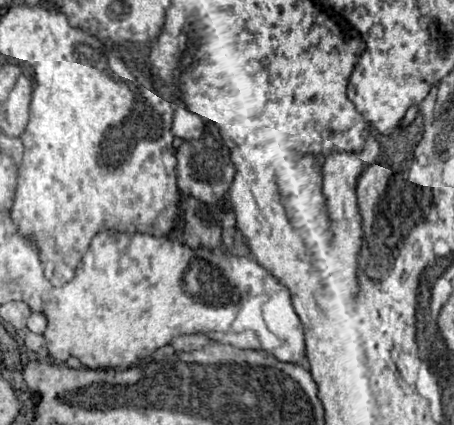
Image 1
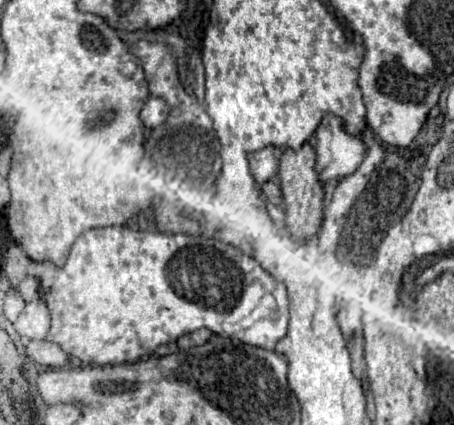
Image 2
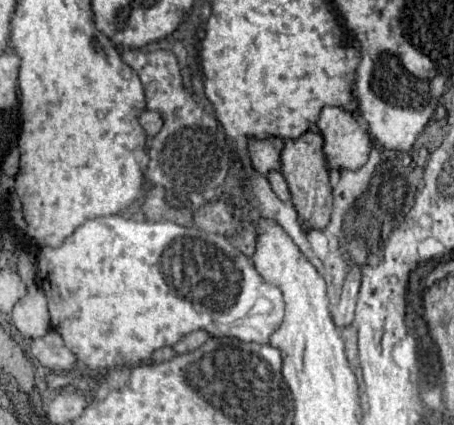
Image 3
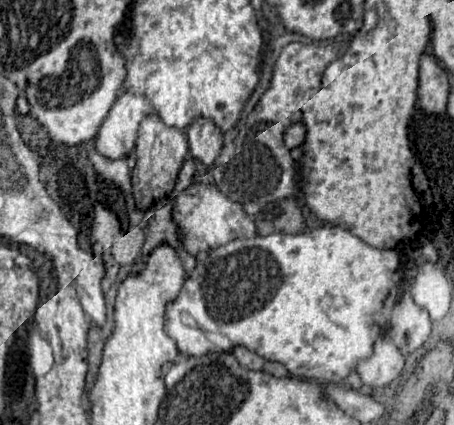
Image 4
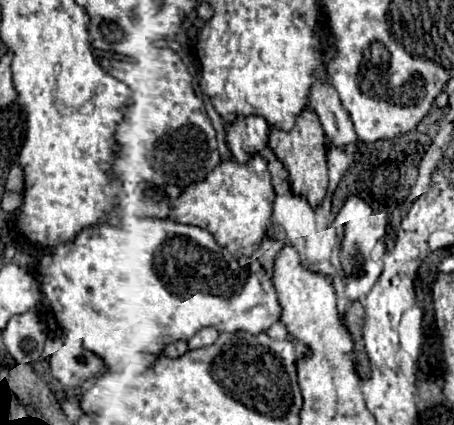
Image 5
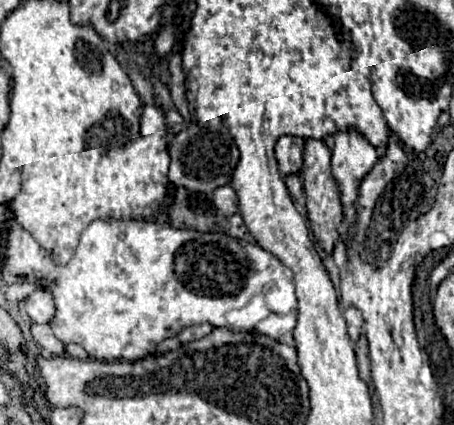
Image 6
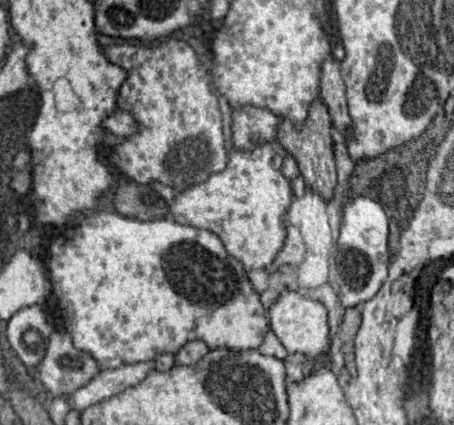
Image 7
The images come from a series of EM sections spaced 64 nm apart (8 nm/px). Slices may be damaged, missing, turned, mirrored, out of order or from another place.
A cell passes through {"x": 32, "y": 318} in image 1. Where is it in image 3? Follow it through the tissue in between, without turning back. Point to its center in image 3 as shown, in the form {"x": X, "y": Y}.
{"x": 31, "y": 316}

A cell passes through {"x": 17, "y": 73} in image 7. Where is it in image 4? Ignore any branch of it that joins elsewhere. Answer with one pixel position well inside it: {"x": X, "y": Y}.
{"x": 432, "y": 85}

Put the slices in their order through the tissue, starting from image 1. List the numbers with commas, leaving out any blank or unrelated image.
1, 6, 2, 3, 4, 5, 7

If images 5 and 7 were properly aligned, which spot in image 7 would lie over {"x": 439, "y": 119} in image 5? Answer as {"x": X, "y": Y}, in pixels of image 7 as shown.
{"x": 442, "y": 132}

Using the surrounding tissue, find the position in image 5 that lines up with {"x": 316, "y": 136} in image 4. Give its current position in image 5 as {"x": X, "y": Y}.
{"x": 113, "y": 134}

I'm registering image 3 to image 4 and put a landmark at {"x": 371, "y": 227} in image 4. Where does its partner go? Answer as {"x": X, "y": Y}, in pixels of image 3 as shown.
{"x": 69, "y": 219}

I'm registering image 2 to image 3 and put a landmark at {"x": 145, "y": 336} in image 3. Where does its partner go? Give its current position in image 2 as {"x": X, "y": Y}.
{"x": 151, "y": 336}

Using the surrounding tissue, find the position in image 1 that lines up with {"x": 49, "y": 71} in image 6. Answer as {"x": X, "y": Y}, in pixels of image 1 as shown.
{"x": 70, "y": 72}

